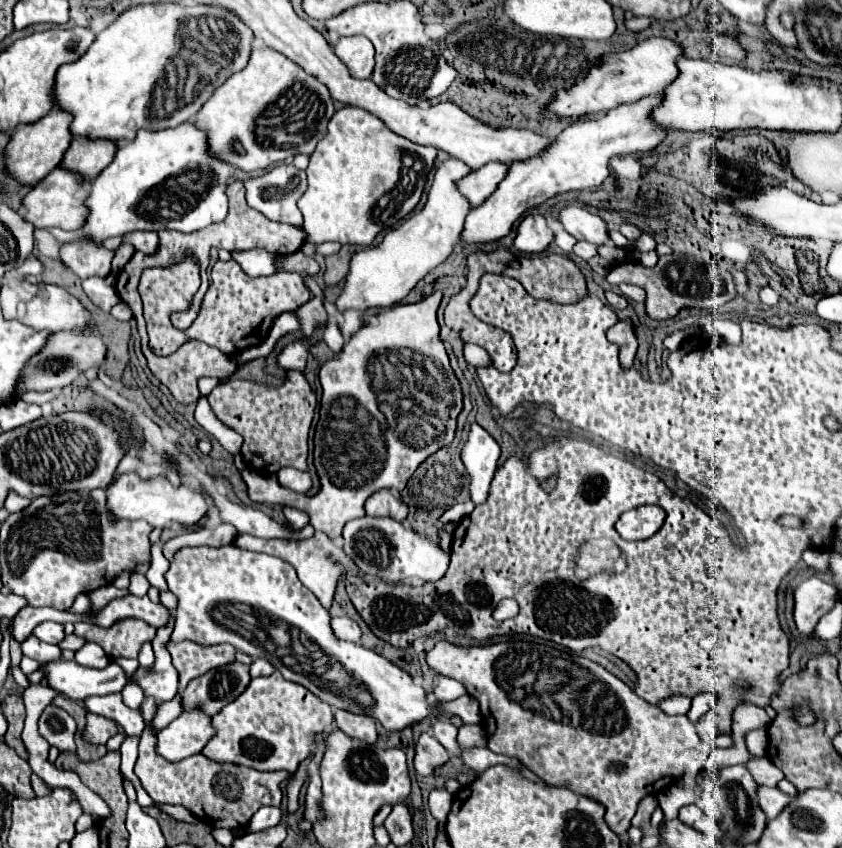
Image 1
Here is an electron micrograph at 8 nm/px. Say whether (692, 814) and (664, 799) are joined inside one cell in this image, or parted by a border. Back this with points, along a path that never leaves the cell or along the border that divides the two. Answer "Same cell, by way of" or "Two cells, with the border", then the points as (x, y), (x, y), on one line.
Two cells, with the border (678, 818), (678, 814), (681, 807), (684, 807), (685, 805), (695, 804)

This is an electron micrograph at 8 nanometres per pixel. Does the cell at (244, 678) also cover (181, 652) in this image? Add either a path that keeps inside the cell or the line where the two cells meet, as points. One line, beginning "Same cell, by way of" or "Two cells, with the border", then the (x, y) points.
Two cells, with the border (182, 691), (187, 688), (187, 685), (193, 679), (204, 675), (211, 669), (233, 663), (235, 660)

